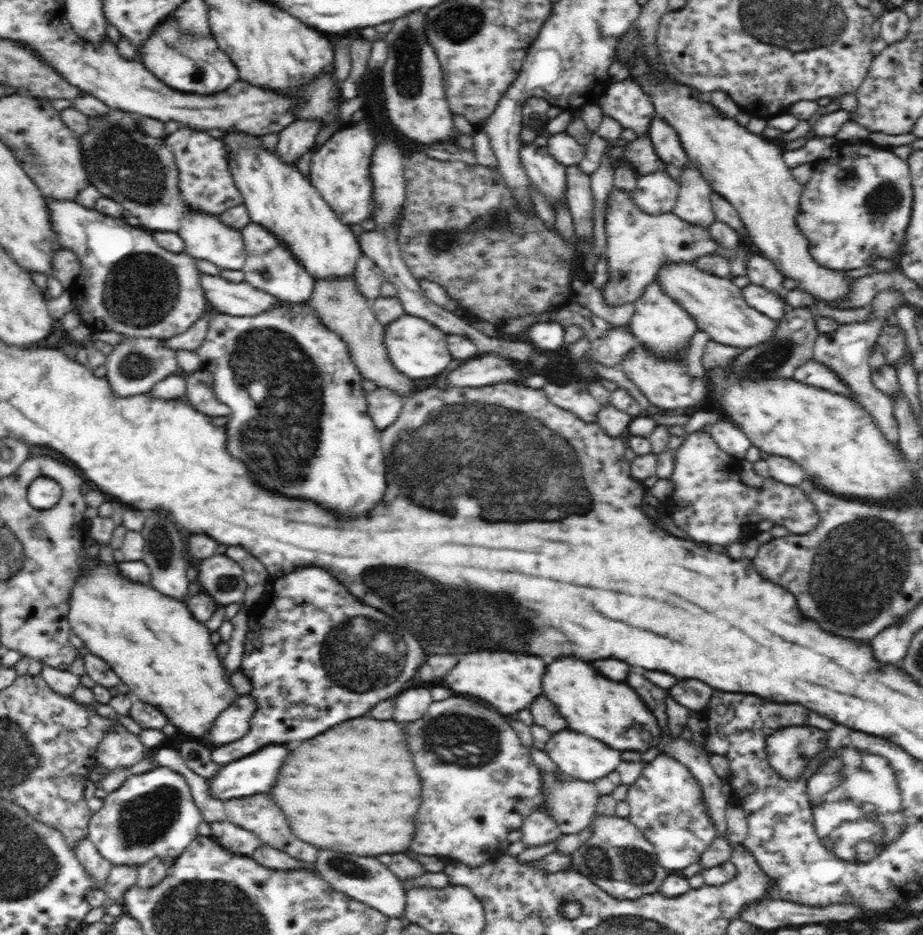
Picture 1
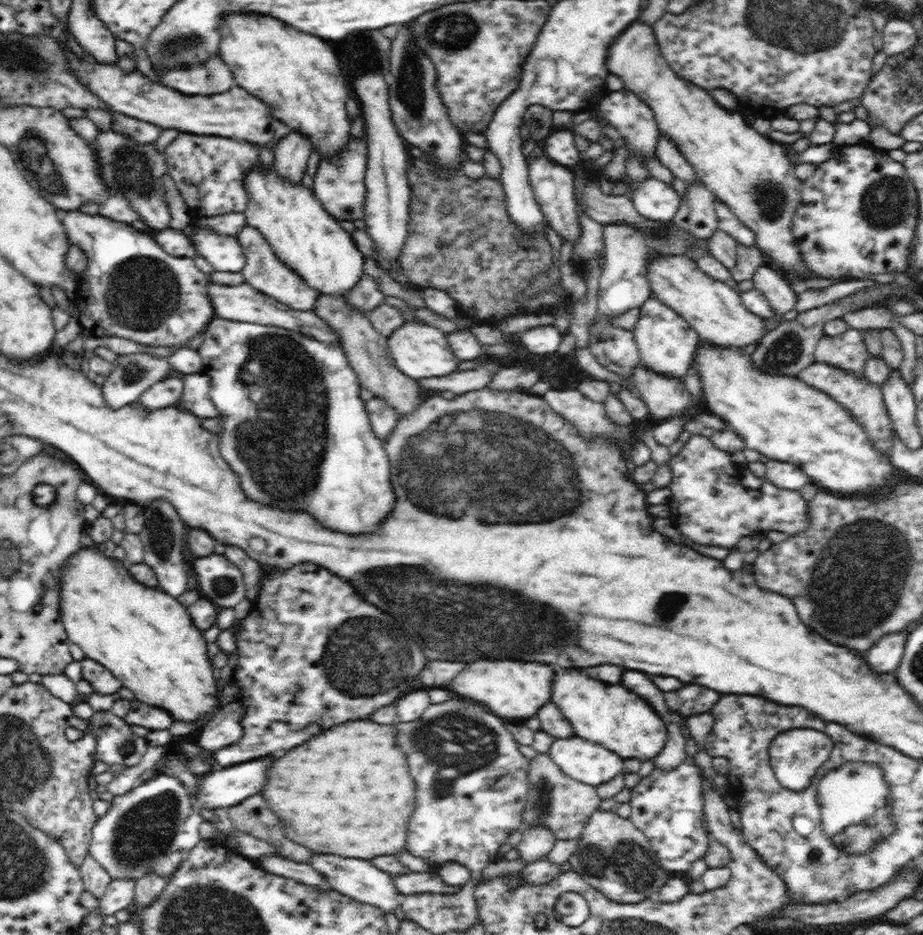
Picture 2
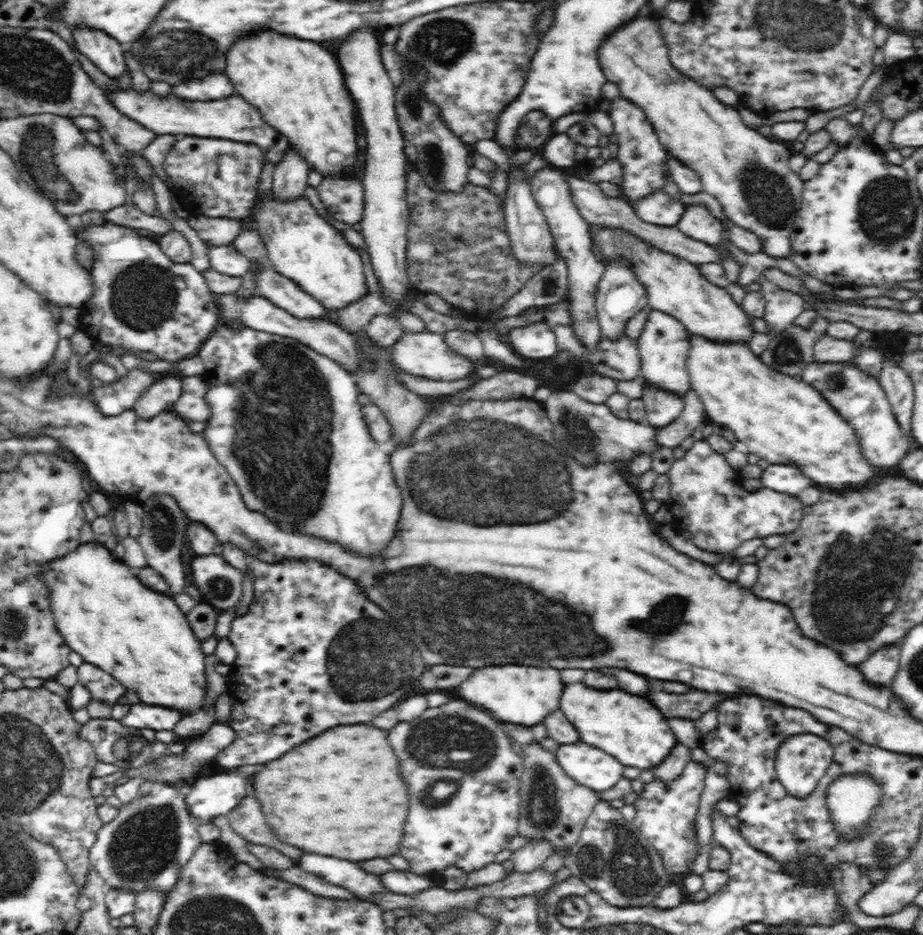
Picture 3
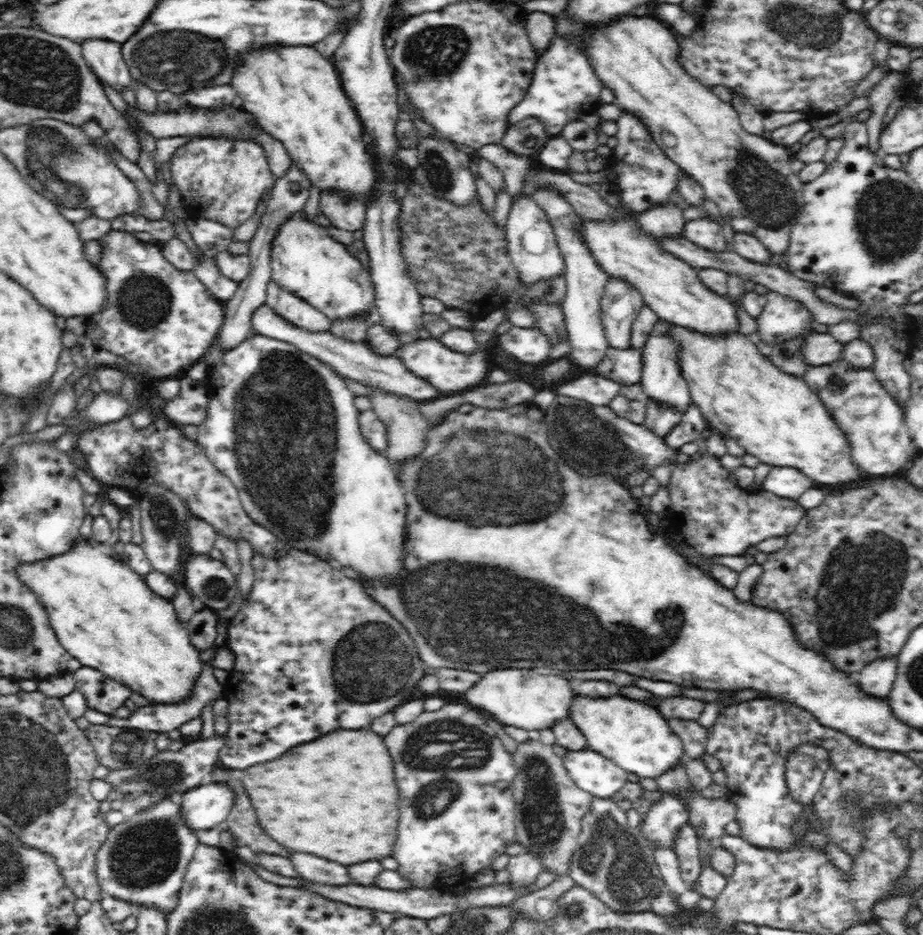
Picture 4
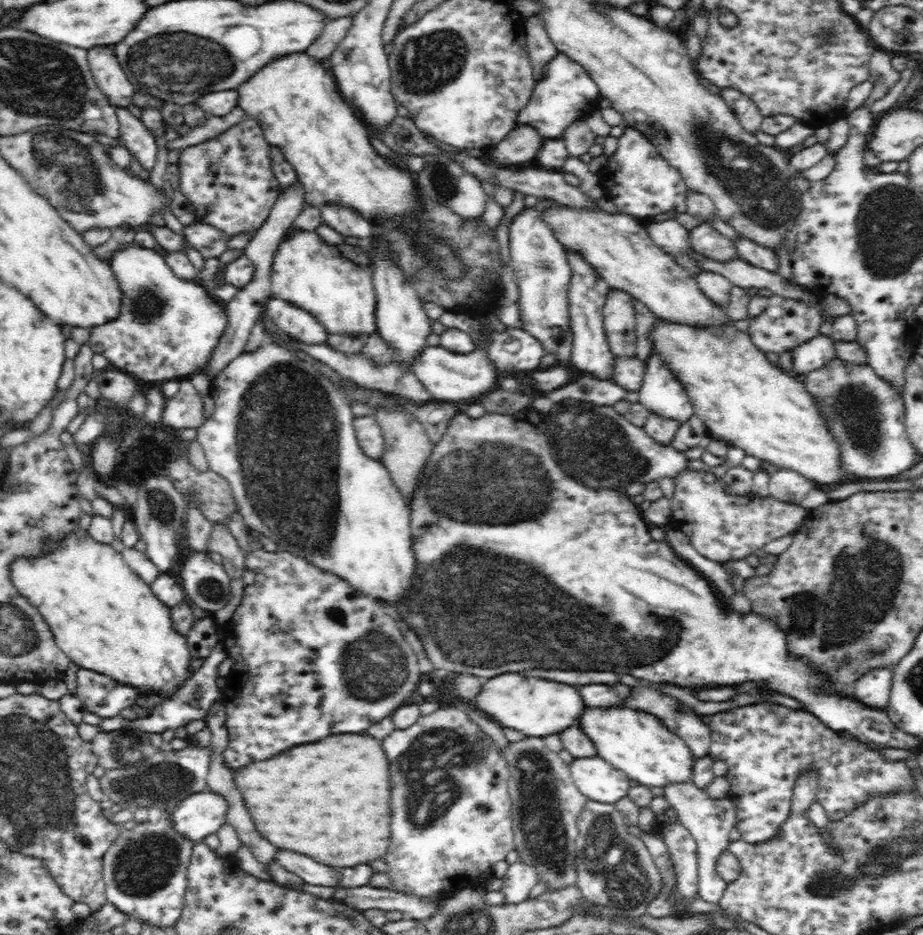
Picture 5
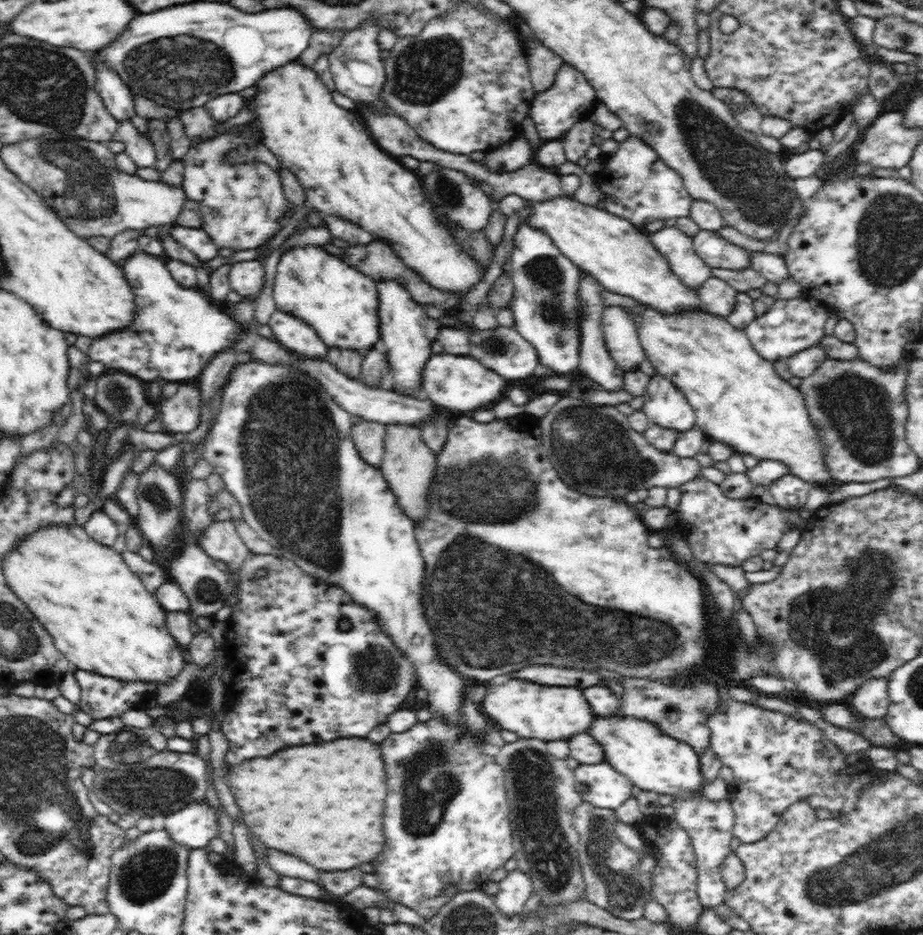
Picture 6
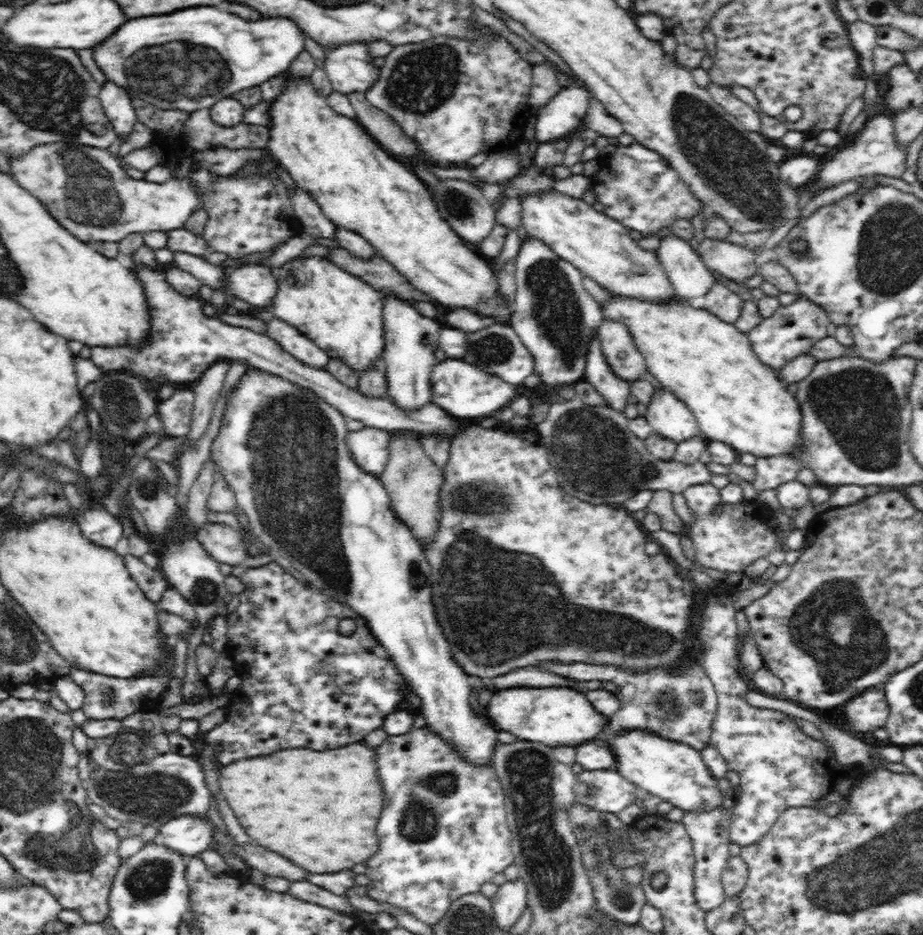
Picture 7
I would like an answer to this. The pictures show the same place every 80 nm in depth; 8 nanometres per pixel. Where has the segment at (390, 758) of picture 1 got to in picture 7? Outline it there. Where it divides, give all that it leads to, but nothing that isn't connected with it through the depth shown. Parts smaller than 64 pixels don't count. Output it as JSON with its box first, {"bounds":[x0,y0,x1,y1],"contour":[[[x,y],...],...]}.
{"bounds":[219,744,384,874],"contour":[[[350,744],[336,750],[314,752],[308,748],[294,748],[274,752],[270,756],[254,757],[230,763],[219,770],[220,790],[234,810],[246,834],[260,846],[292,856],[296,864],[304,864],[312,874],[340,872],[368,860],[378,850],[376,824],[382,812],[384,794],[376,778],[374,750],[364,744]]]}

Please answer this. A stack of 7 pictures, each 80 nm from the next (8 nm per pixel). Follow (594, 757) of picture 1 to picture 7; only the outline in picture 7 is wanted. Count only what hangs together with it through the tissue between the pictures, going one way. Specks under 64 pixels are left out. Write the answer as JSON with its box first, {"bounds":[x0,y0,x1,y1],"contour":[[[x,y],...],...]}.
{"bounds":[577,768,638,814],"contour":[[[614,768],[584,769],[577,775],[577,780],[587,784],[589,790],[589,794],[578,801],[604,813],[618,814],[634,804],[638,797],[636,785]]]}

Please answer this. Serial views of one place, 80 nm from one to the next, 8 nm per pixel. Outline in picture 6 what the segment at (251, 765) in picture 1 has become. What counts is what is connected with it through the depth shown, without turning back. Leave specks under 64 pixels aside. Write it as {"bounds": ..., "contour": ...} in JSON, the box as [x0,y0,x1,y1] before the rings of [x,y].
{"bounds":[164,800,218,848],"contour":[[[192,800],[184,808],[164,817],[164,828],[176,844],[186,848],[206,848],[218,834],[218,813],[207,800]]]}

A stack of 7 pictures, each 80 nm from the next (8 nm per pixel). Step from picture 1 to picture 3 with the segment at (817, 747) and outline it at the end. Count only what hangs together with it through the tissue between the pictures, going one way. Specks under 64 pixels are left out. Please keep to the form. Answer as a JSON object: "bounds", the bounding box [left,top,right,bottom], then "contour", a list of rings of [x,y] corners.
{"bounds":[776,734,833,797],"contour":[[[792,734],[788,736],[776,752],[776,774],[778,781],[794,797],[806,797],[816,788],[818,780],[824,776],[833,761],[833,746],[815,734]]]}

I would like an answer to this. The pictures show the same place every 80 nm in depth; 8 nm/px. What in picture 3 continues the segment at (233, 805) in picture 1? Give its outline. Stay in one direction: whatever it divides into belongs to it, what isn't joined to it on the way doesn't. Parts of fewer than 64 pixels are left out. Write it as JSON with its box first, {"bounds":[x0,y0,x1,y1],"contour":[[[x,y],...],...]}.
{"bounds":[227,798,302,861],"contour":[[[243,798],[234,810],[228,812],[227,817],[234,832],[248,843],[274,848],[293,861],[302,856],[300,848],[286,846],[272,834],[272,830],[264,822],[260,804],[254,798]]]}

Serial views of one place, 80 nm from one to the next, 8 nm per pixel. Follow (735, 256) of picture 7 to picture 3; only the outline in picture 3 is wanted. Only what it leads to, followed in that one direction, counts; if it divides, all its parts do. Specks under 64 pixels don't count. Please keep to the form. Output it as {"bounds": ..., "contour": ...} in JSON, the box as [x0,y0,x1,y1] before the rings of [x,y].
{"bounds":[676,205,724,247],"contour":[[[703,205],[684,206],[684,214],[680,216],[676,227],[686,236],[712,247],[718,246],[724,236],[722,223]]]}

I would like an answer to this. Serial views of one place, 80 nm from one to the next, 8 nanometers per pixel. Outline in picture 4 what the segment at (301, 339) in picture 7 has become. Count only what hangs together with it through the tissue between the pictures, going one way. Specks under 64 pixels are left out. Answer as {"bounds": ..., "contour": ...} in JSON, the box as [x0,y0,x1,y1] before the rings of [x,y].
{"bounds":[266,280,332,332],"contour":[[[268,280],[266,288],[266,302],[272,310],[283,316],[284,320],[293,322],[296,326],[311,332],[324,332],[329,330],[332,324],[324,313],[320,312],[315,305],[308,304],[308,301],[302,300],[294,292],[288,292],[278,281]]]}

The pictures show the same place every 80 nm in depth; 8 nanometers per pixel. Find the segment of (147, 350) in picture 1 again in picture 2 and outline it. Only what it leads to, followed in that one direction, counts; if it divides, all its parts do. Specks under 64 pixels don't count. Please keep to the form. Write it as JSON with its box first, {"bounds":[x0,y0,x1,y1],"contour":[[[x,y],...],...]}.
{"bounds":[102,354,170,408],"contour":[[[146,354],[120,356],[118,362],[118,368],[114,368],[102,384],[103,396],[112,408],[136,402],[140,394],[162,378],[166,379],[170,372],[170,365],[164,358],[152,358]]]}

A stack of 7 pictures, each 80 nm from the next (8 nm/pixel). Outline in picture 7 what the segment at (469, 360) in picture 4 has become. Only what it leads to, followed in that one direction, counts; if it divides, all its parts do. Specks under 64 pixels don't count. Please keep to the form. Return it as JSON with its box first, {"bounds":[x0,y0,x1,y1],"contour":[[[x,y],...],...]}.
{"bounds":[429,358,519,421],"contour":[[[448,358],[443,362],[436,362],[429,381],[432,402],[457,420],[478,421],[492,417],[492,414],[496,417],[498,410],[507,408],[514,398],[519,396],[516,385],[506,383],[498,376],[484,372],[482,368],[466,362],[463,358]]]}

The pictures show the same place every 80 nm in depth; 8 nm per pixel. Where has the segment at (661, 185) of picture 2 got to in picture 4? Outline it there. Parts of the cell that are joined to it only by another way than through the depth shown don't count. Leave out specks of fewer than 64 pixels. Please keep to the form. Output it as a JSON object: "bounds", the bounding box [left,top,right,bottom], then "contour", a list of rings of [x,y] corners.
{"bounds":[634,204,685,238],"contour":[[[658,204],[658,206],[652,206],[644,212],[635,214],[634,220],[653,238],[683,236],[682,228],[684,228],[685,220],[682,217],[682,209],[676,205]]]}

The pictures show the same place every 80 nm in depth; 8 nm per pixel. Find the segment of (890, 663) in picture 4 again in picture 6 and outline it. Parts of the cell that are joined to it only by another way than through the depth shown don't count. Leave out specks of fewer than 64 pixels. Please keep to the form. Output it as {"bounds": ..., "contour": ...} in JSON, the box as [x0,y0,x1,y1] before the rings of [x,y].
{"bounds":[852,678,888,720],"contour":[[[872,678],[852,694],[852,708],[868,720],[882,720],[888,712],[888,678]]]}

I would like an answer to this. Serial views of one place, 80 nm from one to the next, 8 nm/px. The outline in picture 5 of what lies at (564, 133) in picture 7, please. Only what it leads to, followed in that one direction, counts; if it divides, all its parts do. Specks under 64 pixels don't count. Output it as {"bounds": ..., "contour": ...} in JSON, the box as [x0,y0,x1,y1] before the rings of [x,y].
{"bounds":[516,50,599,139],"contour":[[[557,50],[555,55],[545,62],[541,77],[535,82],[532,96],[517,113],[516,122],[532,124],[544,139],[558,139],[567,126],[576,120],[584,120],[599,99],[598,85],[590,78],[585,68]]]}

